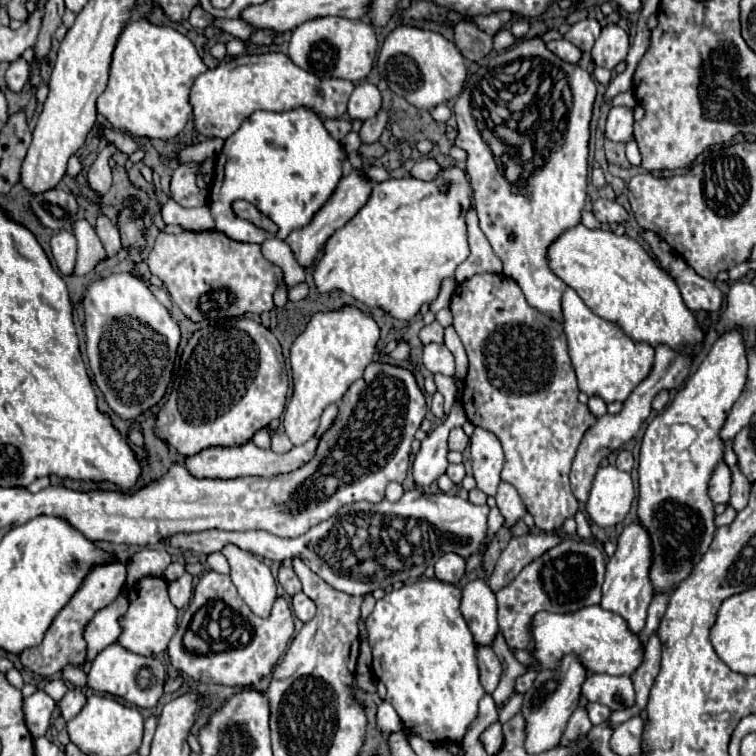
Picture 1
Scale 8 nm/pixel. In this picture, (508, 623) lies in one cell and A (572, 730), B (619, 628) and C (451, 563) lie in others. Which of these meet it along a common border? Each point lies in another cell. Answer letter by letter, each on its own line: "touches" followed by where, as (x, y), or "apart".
A: apart
B: touches (553, 612)
C: apart

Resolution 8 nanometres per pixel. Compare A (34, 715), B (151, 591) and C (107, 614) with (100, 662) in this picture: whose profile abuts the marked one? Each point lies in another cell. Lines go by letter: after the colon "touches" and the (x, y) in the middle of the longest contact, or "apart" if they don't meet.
A: apart
B: touches (136, 652)
C: touches (103, 649)

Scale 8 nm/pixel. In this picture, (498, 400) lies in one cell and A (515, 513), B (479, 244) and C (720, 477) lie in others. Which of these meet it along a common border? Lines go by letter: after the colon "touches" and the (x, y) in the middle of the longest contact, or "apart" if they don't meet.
A: touches (517, 492)
B: touches (478, 274)
C: apart

